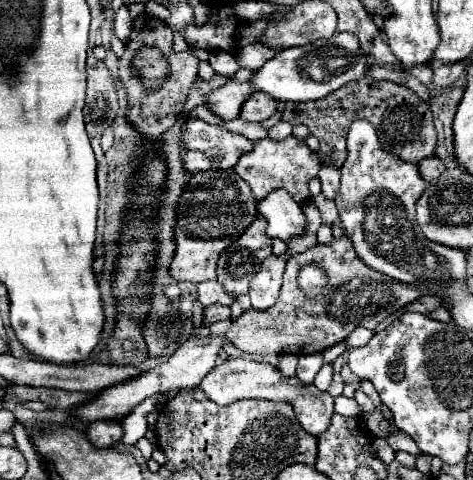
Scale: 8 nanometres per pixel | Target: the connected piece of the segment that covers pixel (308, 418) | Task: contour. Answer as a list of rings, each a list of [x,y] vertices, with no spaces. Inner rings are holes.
[[[227,359],[223,365],[217,365],[211,369],[211,373],[201,381],[199,385],[207,399],[219,405],[231,405],[241,399],[269,399],[269,401],[287,401],[301,427],[311,433],[319,435],[329,427],[329,421],[333,417],[333,397],[329,393],[319,391],[313,383],[299,383],[297,377],[283,377],[279,369],[267,365],[267,363],[255,363],[247,359]]]

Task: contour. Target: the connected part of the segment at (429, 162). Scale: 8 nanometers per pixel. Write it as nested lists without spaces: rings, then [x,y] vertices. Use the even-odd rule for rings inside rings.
[[[435,155],[419,161],[419,169],[421,169],[421,175],[423,175],[423,179],[425,179],[427,183],[437,181],[437,179],[441,177],[441,173],[445,173],[443,161],[441,161],[439,157],[435,157]]]

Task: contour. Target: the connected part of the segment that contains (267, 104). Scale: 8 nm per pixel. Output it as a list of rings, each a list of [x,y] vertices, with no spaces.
[[[255,93],[241,109],[241,119],[243,121],[265,121],[269,119],[273,113],[277,111],[277,101],[271,99],[271,95],[263,95],[261,93]]]

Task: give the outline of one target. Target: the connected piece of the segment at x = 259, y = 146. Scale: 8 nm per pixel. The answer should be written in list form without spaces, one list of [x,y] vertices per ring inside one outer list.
[[[287,137],[283,141],[273,141],[273,139],[261,139],[255,141],[255,147],[251,153],[245,153],[237,167],[235,173],[245,179],[251,189],[253,195],[257,199],[265,199],[273,189],[287,189],[289,195],[297,201],[297,203],[307,203],[309,201],[309,181],[313,177],[317,177],[317,171],[321,169],[321,163],[317,159],[317,155],[305,145],[303,139],[297,141],[297,137]]]

